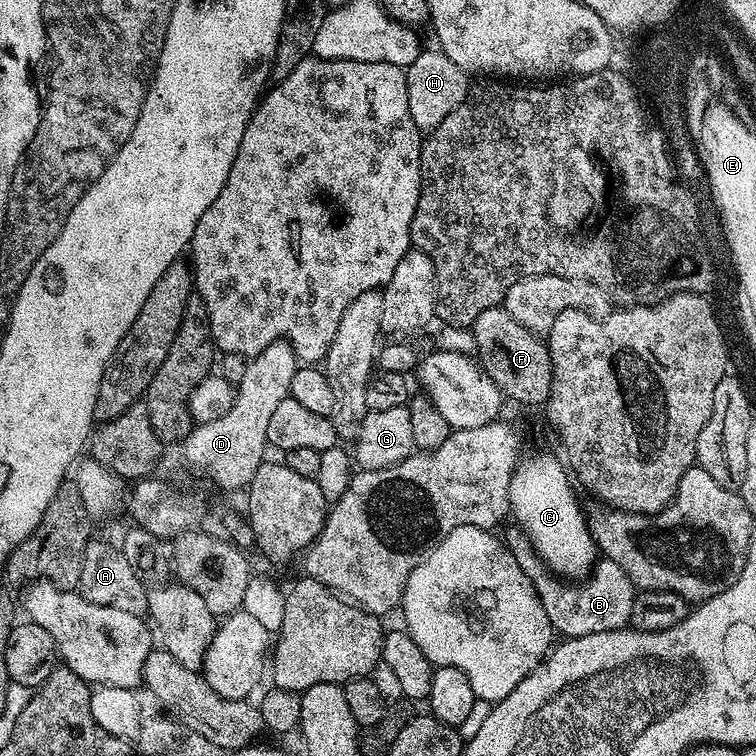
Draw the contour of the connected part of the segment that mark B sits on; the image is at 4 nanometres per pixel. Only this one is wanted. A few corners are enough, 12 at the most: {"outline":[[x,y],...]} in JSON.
{"outline":[[523,528],[502,539],[561,637],[629,627],[638,591],[618,562],[550,574]]}

